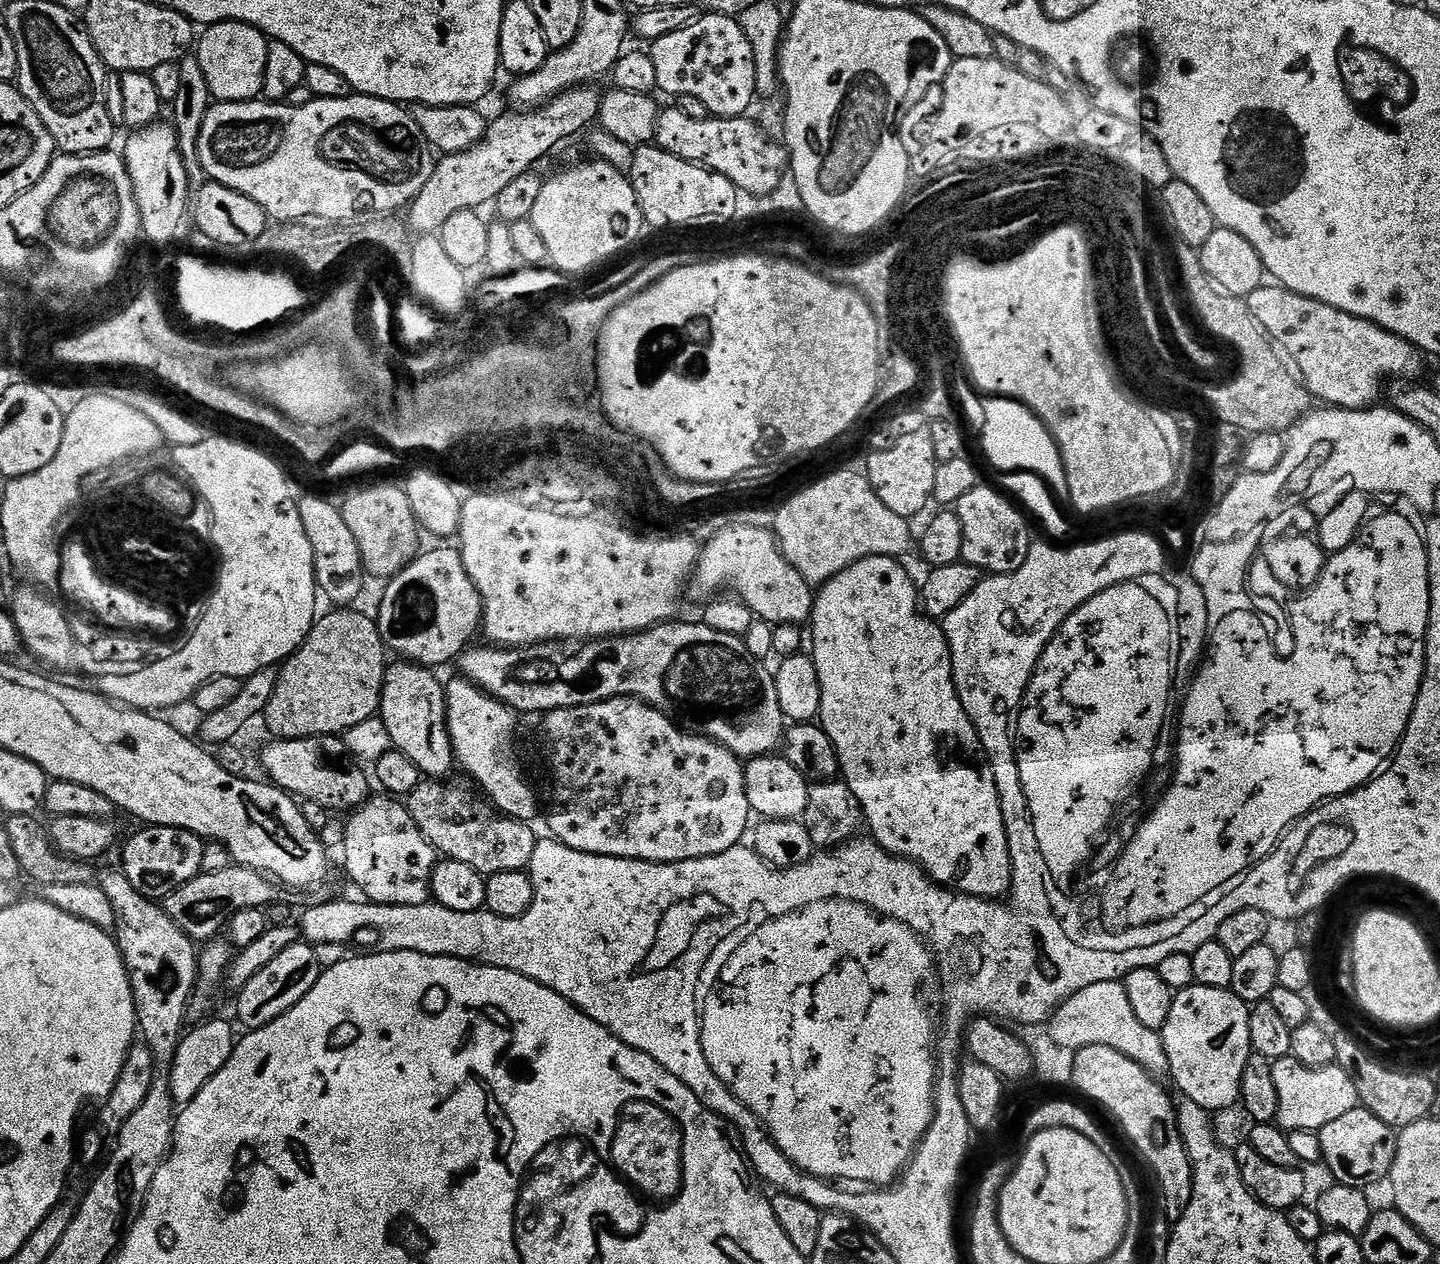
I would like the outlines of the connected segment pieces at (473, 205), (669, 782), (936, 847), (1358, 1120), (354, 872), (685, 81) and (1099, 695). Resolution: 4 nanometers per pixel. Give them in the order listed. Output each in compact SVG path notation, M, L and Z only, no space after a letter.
M581 86L563 92L539 108L511 110L496 121L493 119L484 137L470 150L441 155L430 174L430 182L422 186L407 209L406 221L411 231L436 234L450 214L467 208L480 210L483 204L491 205L509 182L533 171L547 152L554 151L563 140L578 135L583 128L591 129L600 119L601 95L601 89L596 86Z
M620 696L616 700L603 700L577 708L563 708L543 713L540 724L540 744L544 747L544 760L548 763L548 776L552 785L548 788L548 800L552 805L548 808L548 828L551 839L560 844L570 846L570 850L578 850L582 854L595 856L613 856L627 860L645 860L651 864L673 864L683 860L697 860L714 854L722 854L726 850L737 847L740 840L749 831L748 816L753 815L750 802L746 798L744 785L744 764L741 757L726 750L705 736L698 736L683 731L671 716L665 716L656 708L642 700Z
M866 557L854 562L838 575L830 577L815 593L810 627L810 655L818 670L818 682L822 690L818 723L838 754L843 783L848 785L853 798L864 810L867 831L872 831L871 839L884 851L891 852L894 856L902 856L913 864L919 864L924 870L924 875L929 876L936 884L947 886L967 896L984 897L987 900L995 901L997 898L1007 897L1012 886L1012 859L1008 850L1002 806L998 798L998 786L981 749L976 727L970 722L956 693L956 683L952 677L952 655L943 627L924 615L917 586L910 580L904 564L899 559L890 557Z
M1358 1106L1350 1110L1350 1114L1342 1114L1342 1118L1330 1122L1330 1126L1322 1126L1319 1134L1324 1155L1322 1164L1328 1167L1335 1183L1368 1190L1371 1184L1389 1179L1396 1153L1397 1133L1382 1122L1382 1118L1374 1118L1370 1110Z
M373 795L371 799L360 805L347 817L348 825L344 828L344 868L348 871L348 876L361 888L363 899L374 904L389 904L390 906L422 906L429 903L432 894L432 872L436 869L438 863L438 853L435 848L430 846L430 842L426 842L426 838L418 830L418 826L414 826L414 818L410 818L407 807L403 803L397 802L395 799L389 798L387 795Z
M701 15L700 19L693 20L682 30L674 30L674 34L666 34L666 38L651 41L650 55L654 62L654 70L658 73L656 87L661 93L664 91L673 98L698 98L713 117L744 116L752 100L757 99L754 50L750 50L750 38L746 38L735 15Z
M1119 584L1113 588L1102 590L1094 598L1090 598L1052 636L1052 641L1044 647L1040 660L1036 663L1036 672L1024 691L1024 701L1029 705L1024 714L1021 727L1027 731L1024 741L1028 746L1023 753L1017 754L1018 774L1022 774L1022 790L1026 790L1026 798L1030 806L1030 818L1034 822L1034 834L1038 834L1038 846L1042 850L1042 858L1049 867L1053 881L1068 882L1087 865L1092 856L1092 847L1096 839L1107 830L1116 816L1120 804L1124 804L1136 792L1136 787L1143 785L1144 768L1148 768L1147 756L1152 756L1152 740L1156 740L1156 728L1160 728L1160 716L1164 716L1164 696L1168 693L1168 625L1164 614L1160 612L1160 604L1152 600L1152 596L1144 596L1140 588L1124 588Z

